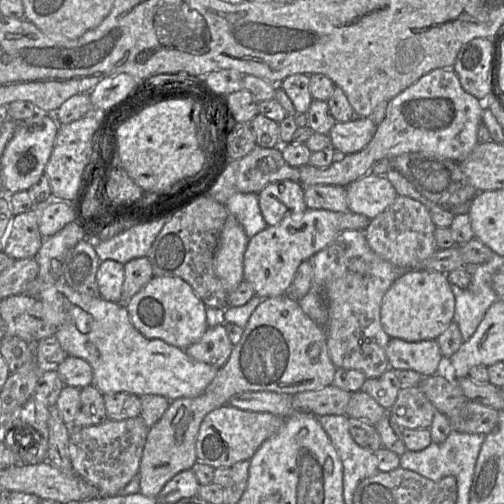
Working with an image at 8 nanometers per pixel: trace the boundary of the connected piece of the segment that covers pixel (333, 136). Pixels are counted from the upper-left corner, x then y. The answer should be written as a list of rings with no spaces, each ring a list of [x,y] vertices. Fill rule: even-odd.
[[[370,117],[345,123],[336,122],[328,133],[330,146],[338,155],[346,156],[362,150],[373,138],[377,125]]]

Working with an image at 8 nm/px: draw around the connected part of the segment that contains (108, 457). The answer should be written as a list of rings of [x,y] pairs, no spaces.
[[[141,415],[121,421],[108,419],[97,425],[71,429],[68,450],[75,473],[97,487],[101,497],[122,494],[126,485],[139,473],[149,430]]]

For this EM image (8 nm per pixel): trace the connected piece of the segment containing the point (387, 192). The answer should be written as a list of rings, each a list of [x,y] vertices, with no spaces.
[[[368,173],[346,186],[349,211],[377,217],[398,196],[391,182],[383,175]]]

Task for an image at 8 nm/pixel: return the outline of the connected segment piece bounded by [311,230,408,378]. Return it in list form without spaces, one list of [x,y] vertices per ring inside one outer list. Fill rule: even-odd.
[[[345,230],[333,242],[311,258],[313,285],[320,287],[328,306],[328,320],[324,327],[332,363],[337,369],[361,371],[366,378],[378,378],[389,369],[386,347],[391,339],[380,322],[382,300],[391,285],[406,271],[379,257],[369,247],[365,230]]]

